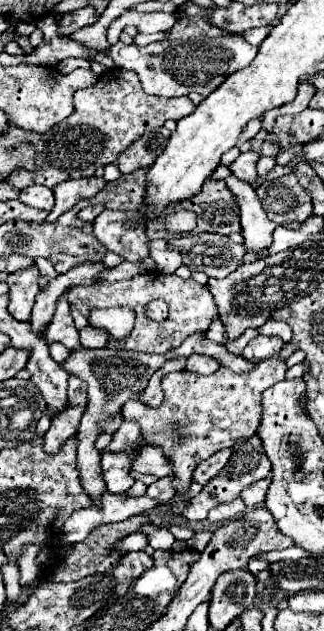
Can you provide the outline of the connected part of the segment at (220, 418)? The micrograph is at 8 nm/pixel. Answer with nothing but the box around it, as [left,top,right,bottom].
[122,354,286,494]

